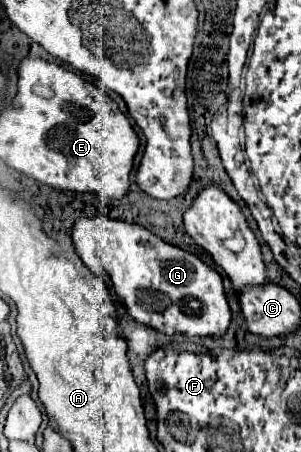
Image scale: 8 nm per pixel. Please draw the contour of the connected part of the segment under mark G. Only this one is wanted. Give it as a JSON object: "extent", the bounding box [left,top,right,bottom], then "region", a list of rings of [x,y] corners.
{"extent":[72,216,230,336],"region":[[[110,216],[102,218],[78,218],[72,226],[72,242],[76,254],[90,268],[92,274],[104,270],[112,282],[112,288],[118,300],[128,308],[130,316],[154,330],[160,330],[168,336],[186,334],[186,336],[216,336],[224,334],[230,324],[230,308],[226,302],[222,276],[208,264],[204,264],[196,254],[186,252],[174,244],[164,242],[148,228],[140,224],[130,224],[124,220],[114,220]]]}

